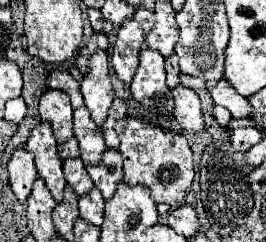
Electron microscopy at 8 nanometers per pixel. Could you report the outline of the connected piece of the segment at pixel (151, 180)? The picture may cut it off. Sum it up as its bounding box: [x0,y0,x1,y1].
[114,117,194,205]

